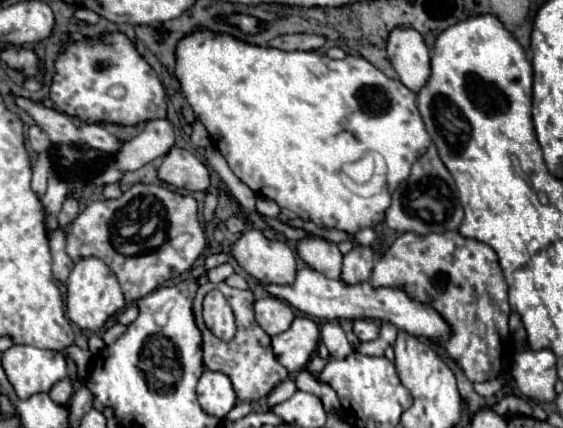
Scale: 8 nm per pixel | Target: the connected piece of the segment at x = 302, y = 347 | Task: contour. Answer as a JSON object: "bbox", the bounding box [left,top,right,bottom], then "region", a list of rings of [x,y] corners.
{"bbox":[271,316,319,372],"region":[[[299,316],[293,320],[291,328],[287,332],[275,336],[271,344],[273,344],[273,352],[275,352],[277,360],[289,372],[297,372],[307,366],[313,352],[317,350],[319,328],[311,318]]]}

